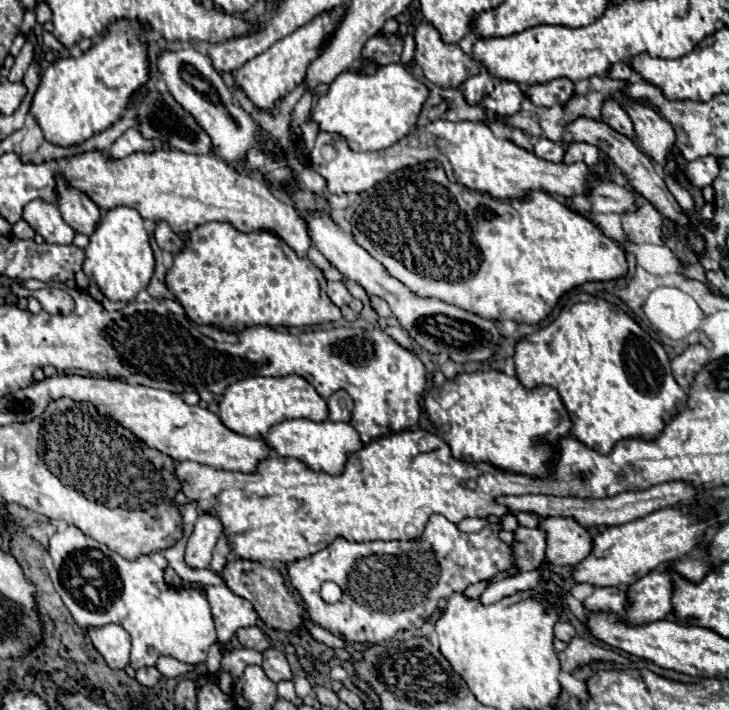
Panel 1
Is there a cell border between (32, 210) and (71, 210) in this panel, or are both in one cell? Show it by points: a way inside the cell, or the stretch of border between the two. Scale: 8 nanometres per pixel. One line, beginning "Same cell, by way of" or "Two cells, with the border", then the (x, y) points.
Two cells, with the border (57, 204), (58, 209), (60, 210), (62, 217), (64, 218), (64, 221), (68, 223), (68, 225), (71, 225), (72, 229), (74, 229), (76, 233)

